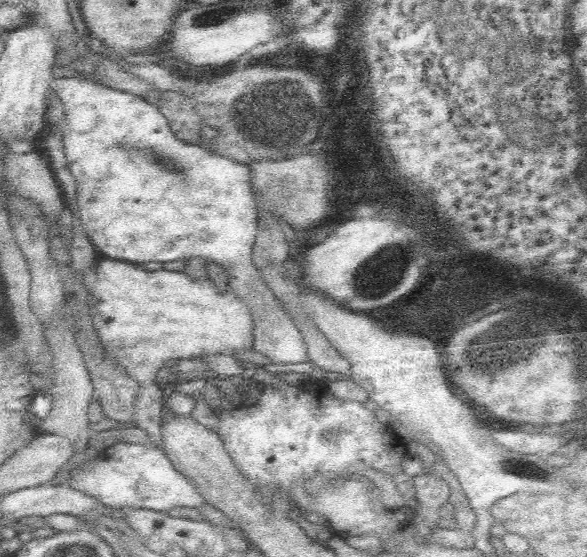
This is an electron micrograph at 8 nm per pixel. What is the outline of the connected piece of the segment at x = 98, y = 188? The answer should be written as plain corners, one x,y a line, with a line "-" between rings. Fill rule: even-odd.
55,77
51,84
51,93
57,95
62,101
64,114
57,125
62,129
62,144
64,147
65,157
68,161
68,168
75,179
76,202
80,214
80,226
85,231
86,236
93,245
105,253
107,257
114,260
133,261
133,263
149,263
149,261
159,261
159,263
167,263
167,261
177,261
177,259
205,259
205,261
213,261
219,263
229,279
229,289
249,305
252,315
252,348
257,354
265,355
270,359
271,363
276,364
300,364
307,360
306,345
302,338
302,333
298,330
296,323
292,317
287,314
284,305
273,295
273,291
267,287
267,283
263,281
263,277
259,277
259,270
252,260
252,247
257,231
258,213
255,201
253,201
254,190
252,182
249,183
249,165
241,165
235,163
227,157
217,157
214,153
207,151
203,145
191,145
191,143
183,143
179,141
177,136
173,135
173,130
167,121
167,118
160,112
157,106
151,105
145,98
125,93
121,90
111,89
105,85
101,85
93,78
79,79
75,77

